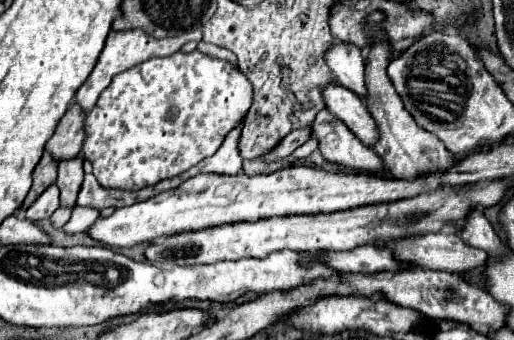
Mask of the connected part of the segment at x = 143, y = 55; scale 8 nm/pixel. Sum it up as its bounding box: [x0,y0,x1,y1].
[74,30,200,112]

